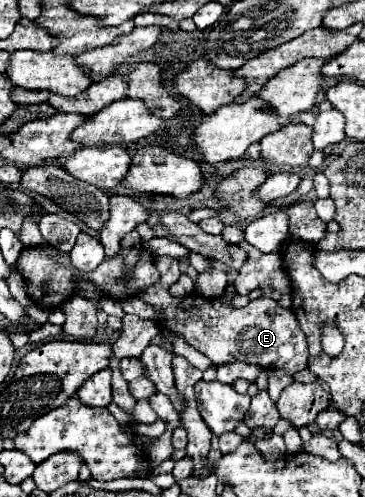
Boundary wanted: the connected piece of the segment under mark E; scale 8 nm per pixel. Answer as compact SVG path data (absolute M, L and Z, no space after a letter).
M158 257L156 265L160 271L158 285L148 287L138 297L156 307L162 329L184 335L184 339L202 351L214 365L242 361L268 369L282 369L288 375L296 375L308 367L306 335L298 327L298 321L290 309L282 309L274 299L266 297L254 299L240 309L230 307L222 297L204 299L200 295L188 295L184 299L176 299L168 293L168 287L180 277L178 259Z

